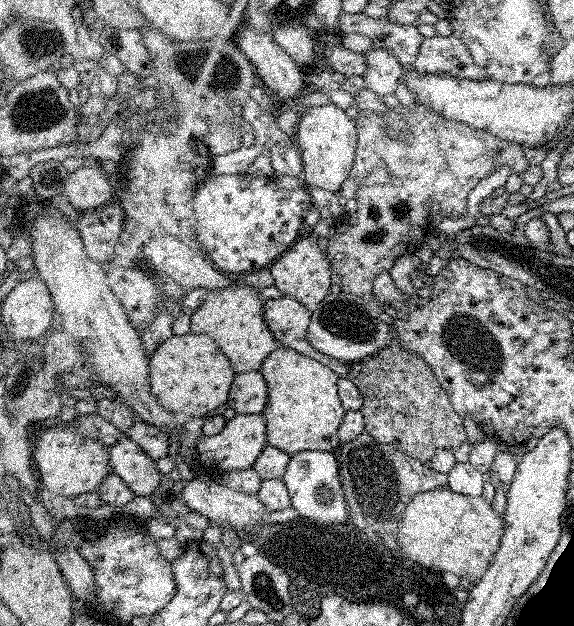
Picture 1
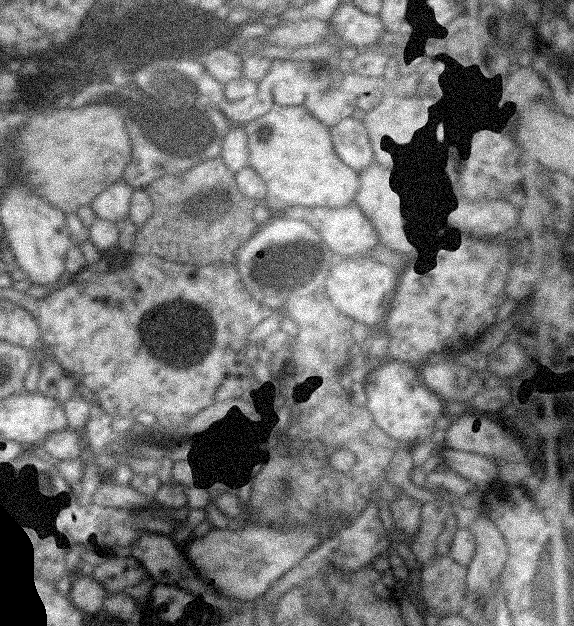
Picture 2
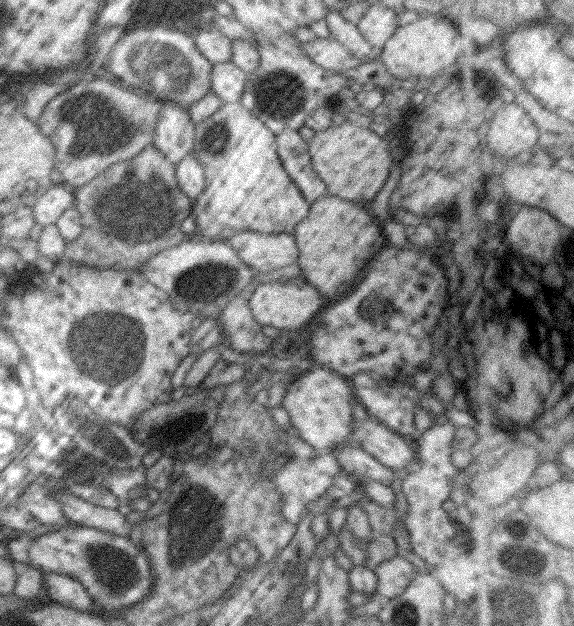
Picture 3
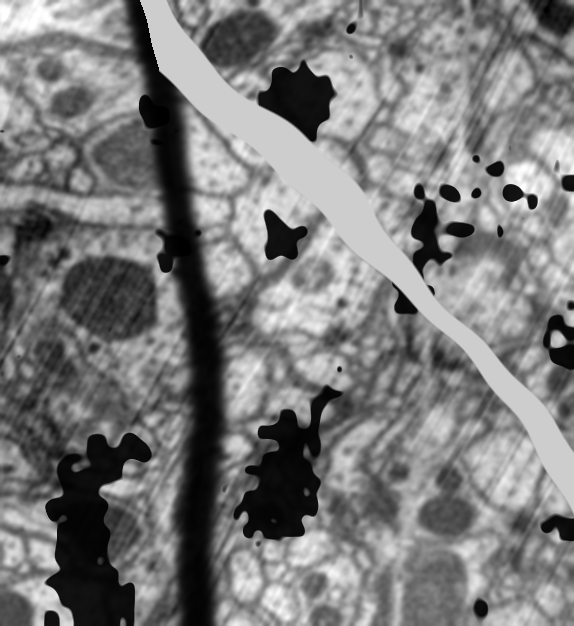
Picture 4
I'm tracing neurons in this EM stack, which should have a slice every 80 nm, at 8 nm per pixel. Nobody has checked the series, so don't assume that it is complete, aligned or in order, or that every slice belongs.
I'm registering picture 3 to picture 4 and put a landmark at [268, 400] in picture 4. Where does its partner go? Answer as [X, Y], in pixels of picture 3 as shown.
[345, 423]

